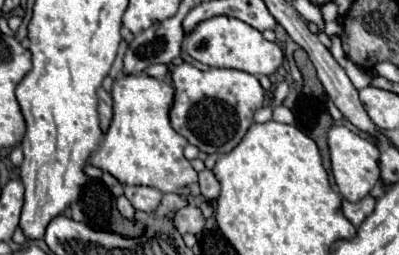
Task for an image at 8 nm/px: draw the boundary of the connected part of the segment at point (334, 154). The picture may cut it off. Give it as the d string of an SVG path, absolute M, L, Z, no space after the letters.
M334 125L328 133L328 147L330 147L330 159L332 159L332 175L338 185L340 195L346 201L358 203L364 199L372 187L380 179L380 149L376 147L374 141L368 141L360 137L358 133L350 131L344 125Z

